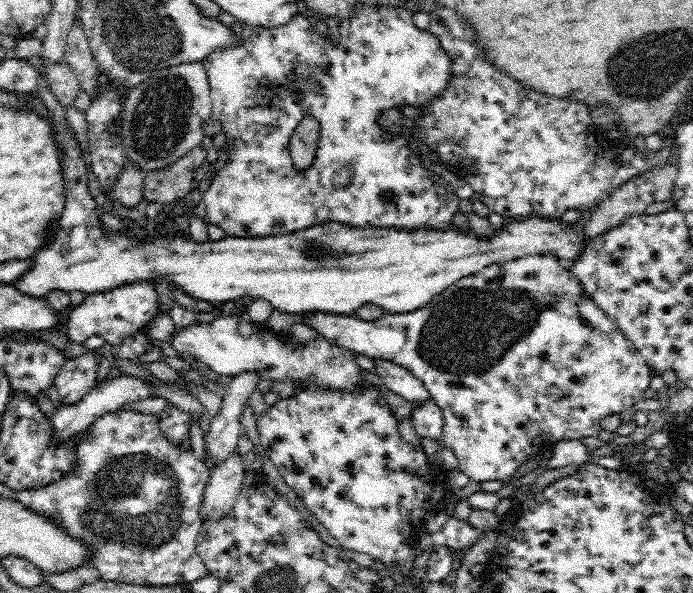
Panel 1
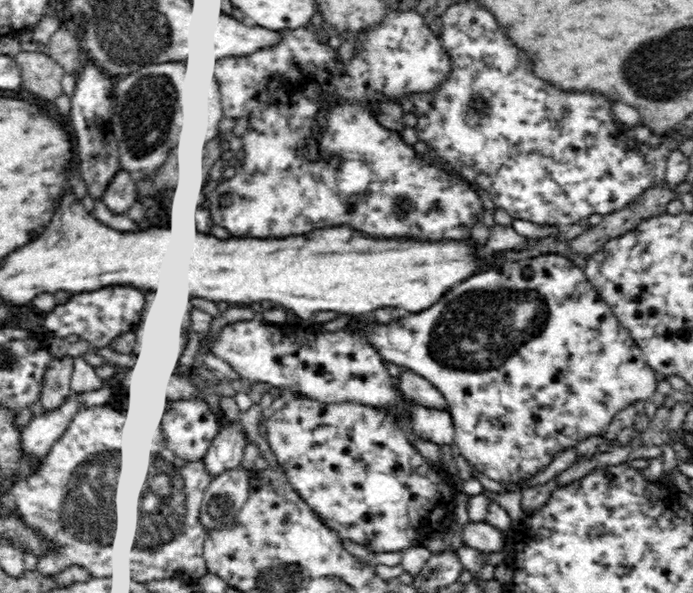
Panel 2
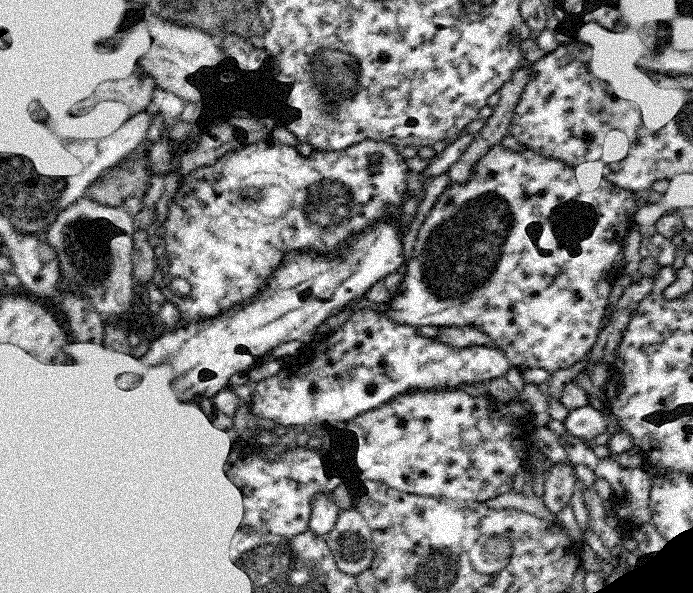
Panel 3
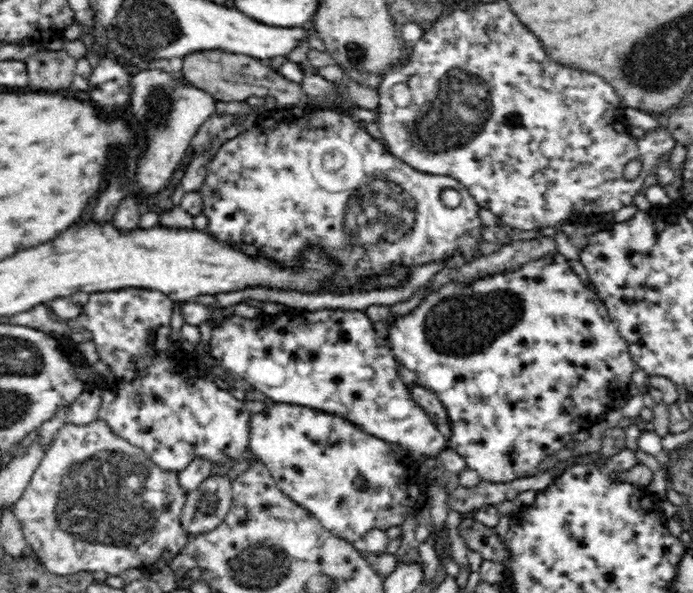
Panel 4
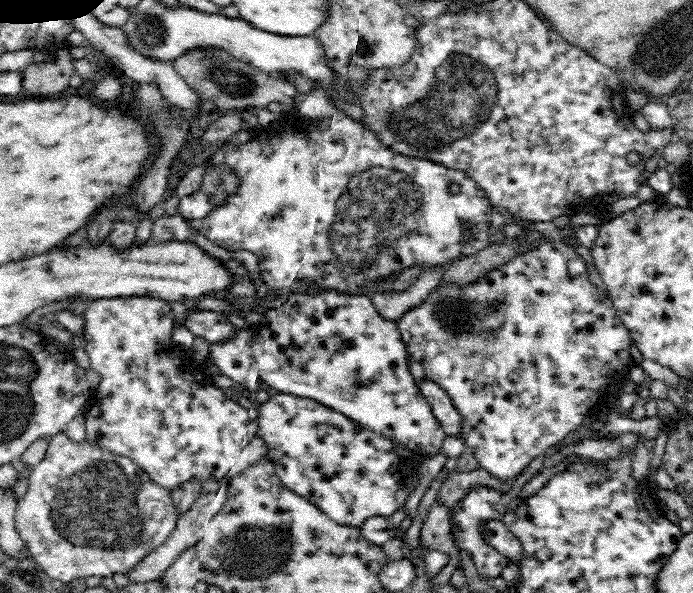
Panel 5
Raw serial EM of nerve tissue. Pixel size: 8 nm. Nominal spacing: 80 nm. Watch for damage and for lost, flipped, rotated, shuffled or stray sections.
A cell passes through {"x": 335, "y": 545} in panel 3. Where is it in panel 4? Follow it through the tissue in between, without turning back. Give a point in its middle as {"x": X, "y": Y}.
{"x": 207, "y": 506}

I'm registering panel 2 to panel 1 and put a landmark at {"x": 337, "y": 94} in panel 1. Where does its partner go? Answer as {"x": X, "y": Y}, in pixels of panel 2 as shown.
{"x": 349, "y": 96}

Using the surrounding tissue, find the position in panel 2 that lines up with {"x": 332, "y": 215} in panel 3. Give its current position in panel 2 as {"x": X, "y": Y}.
{"x": 395, "y": 223}

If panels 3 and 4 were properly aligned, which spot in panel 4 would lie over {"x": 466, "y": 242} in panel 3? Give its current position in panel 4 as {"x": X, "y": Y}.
{"x": 476, "y": 319}

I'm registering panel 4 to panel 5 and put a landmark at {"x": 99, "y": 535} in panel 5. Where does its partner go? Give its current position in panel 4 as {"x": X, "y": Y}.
{"x": 101, "y": 525}

